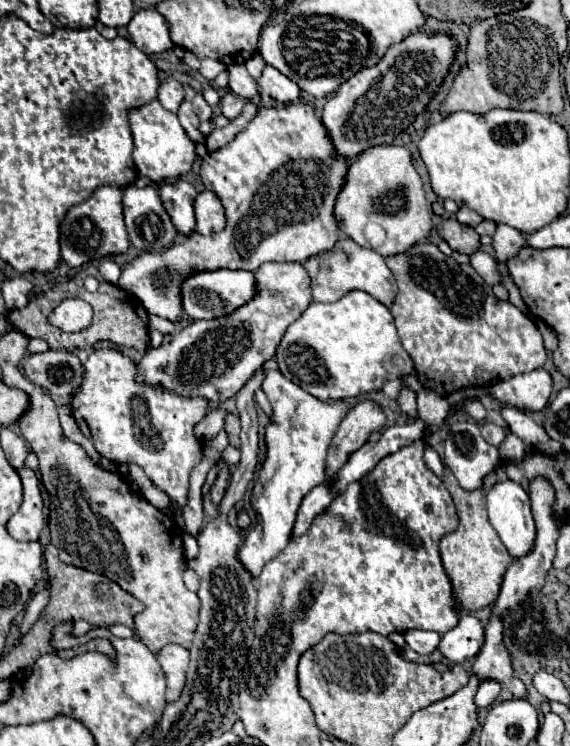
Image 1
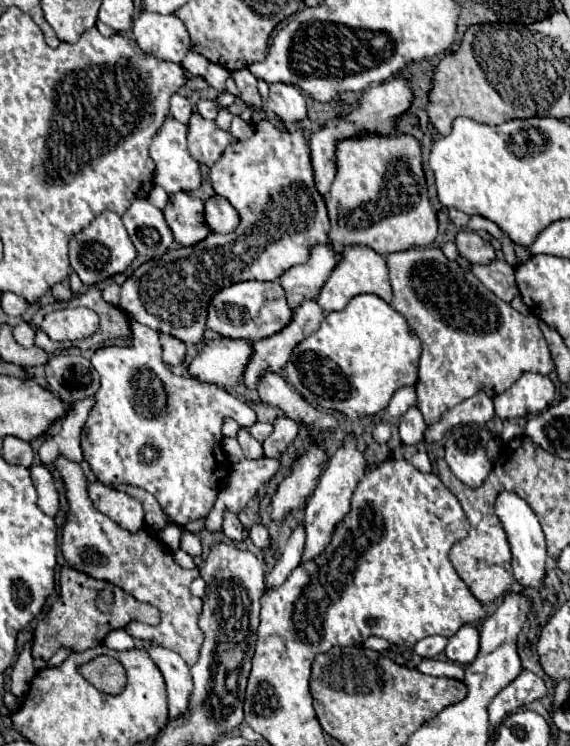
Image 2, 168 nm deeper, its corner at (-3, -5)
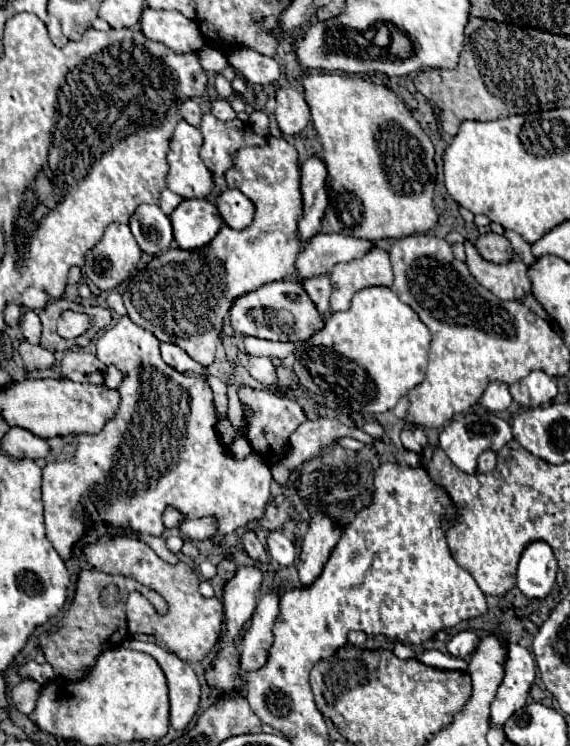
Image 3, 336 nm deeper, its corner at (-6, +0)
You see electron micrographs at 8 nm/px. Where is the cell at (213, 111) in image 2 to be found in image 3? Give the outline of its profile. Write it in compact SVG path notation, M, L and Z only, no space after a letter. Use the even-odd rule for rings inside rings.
M217 98L217 100L213 100L213 104L211 104L211 114L215 116L215 118L219 118L219 120L235 120L235 112L233 112L233 108L229 106L229 102L227 100L221 100L221 98Z

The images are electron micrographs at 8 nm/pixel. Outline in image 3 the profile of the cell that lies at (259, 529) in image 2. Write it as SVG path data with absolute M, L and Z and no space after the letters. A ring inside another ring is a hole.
M269 532L267 542L271 558L277 560L281 566L291 566L295 562L295 546L287 536L283 536L281 532Z

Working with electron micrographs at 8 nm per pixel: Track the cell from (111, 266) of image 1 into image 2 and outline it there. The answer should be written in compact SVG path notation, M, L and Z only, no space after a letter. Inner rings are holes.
M108 281L108 283L102 287L102 291L104 291L104 299L106 299L108 303L118 305L118 293L120 293L120 285L116 285L114 281Z

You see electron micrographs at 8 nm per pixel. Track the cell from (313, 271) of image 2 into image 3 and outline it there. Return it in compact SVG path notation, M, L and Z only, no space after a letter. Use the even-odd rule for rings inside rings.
M319 234L297 258L297 270L303 278L331 272L337 262L349 262L373 250L373 242L343 234Z

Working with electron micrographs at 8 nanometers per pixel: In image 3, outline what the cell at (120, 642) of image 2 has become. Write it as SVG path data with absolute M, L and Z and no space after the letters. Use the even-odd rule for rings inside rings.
M125 640L123 646L145 652L157 660L169 682L170 724L175 730L183 730L197 714L201 698L201 686L193 668L173 652L151 642Z

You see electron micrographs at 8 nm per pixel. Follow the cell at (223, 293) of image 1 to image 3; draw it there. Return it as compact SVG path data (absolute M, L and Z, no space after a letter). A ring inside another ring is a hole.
M297 280L271 282L255 292L249 292L247 296L241 296L235 300L229 318L235 332L277 342L305 342L325 324L323 314L315 308L313 300L303 290L303 284Z

